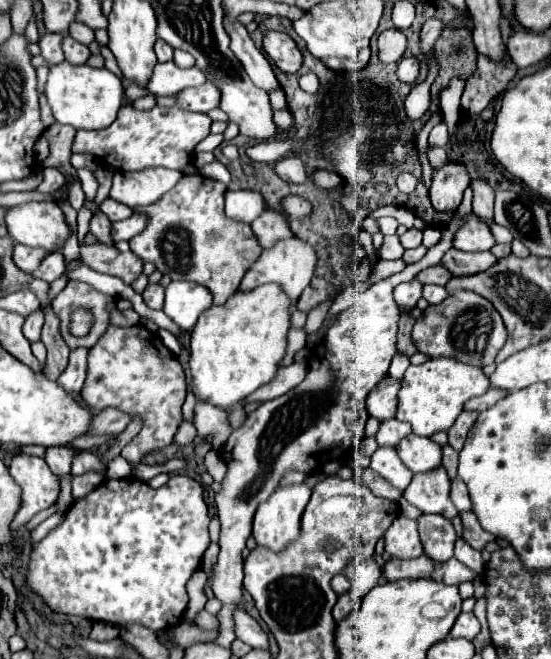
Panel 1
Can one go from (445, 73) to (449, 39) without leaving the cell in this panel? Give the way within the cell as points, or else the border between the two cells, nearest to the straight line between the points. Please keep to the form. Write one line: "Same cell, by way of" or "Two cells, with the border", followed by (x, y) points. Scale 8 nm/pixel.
Same cell, by way of (444, 56)

